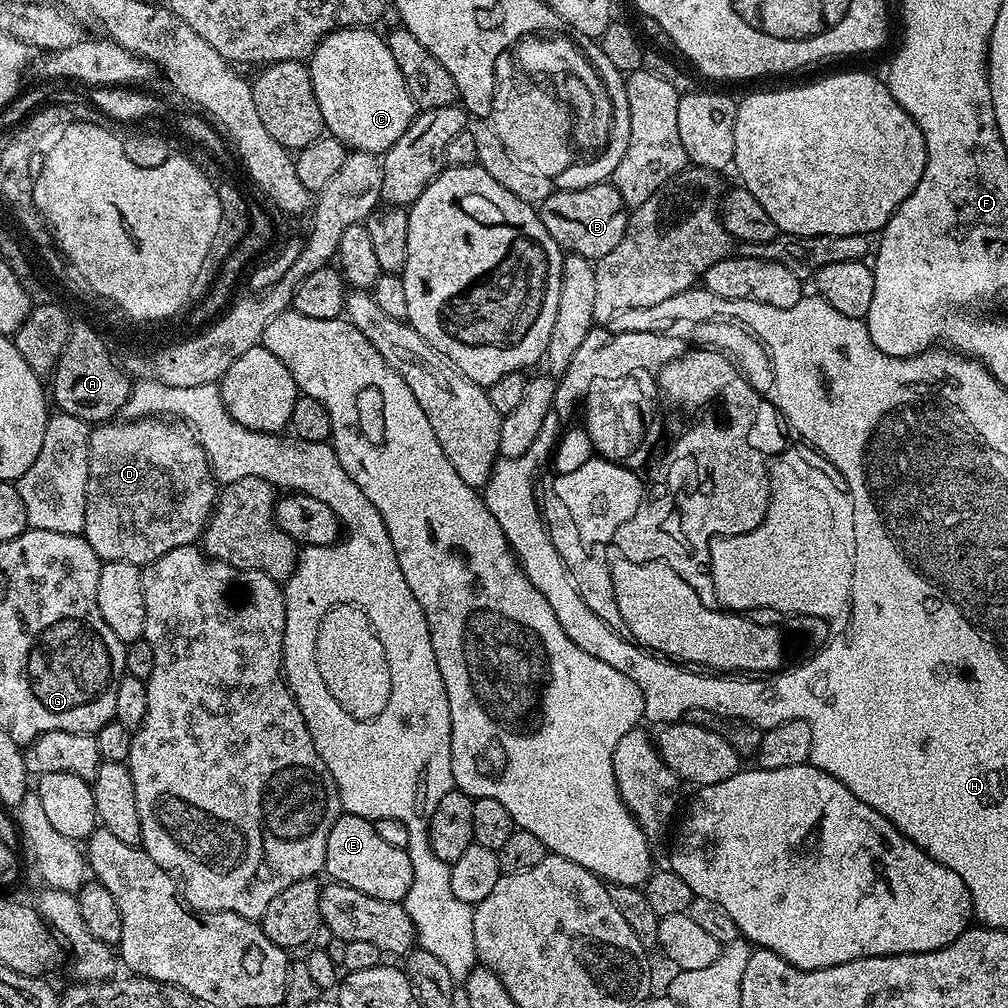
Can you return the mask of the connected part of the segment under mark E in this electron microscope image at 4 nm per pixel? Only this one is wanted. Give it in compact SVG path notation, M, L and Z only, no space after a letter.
M341 814L330 830L323 871L328 872L329 881L345 884L354 890L362 890L362 894L370 894L370 898L383 900L403 901L412 881L412 867L407 851L385 842L378 835L373 821L347 814Z

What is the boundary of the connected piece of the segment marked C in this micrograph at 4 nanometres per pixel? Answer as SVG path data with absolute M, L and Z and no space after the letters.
M371 27L367 28L339 28L338 31L332 32L326 38L322 38L322 42L312 51L310 59L307 61L310 70L310 78L314 82L314 98L318 98L318 110L322 110L322 118L327 135L335 136L336 139L344 143L344 147L349 150L358 152L370 152L375 154L383 154L389 148L394 146L394 142L398 142L398 138L402 138L402 134L406 134L406 130L412 125L412 120L418 115L418 105L412 100L410 90L406 90L406 82L402 78L402 70L398 70L398 62L394 62L394 54L390 54L387 39L383 35L372 32Z

